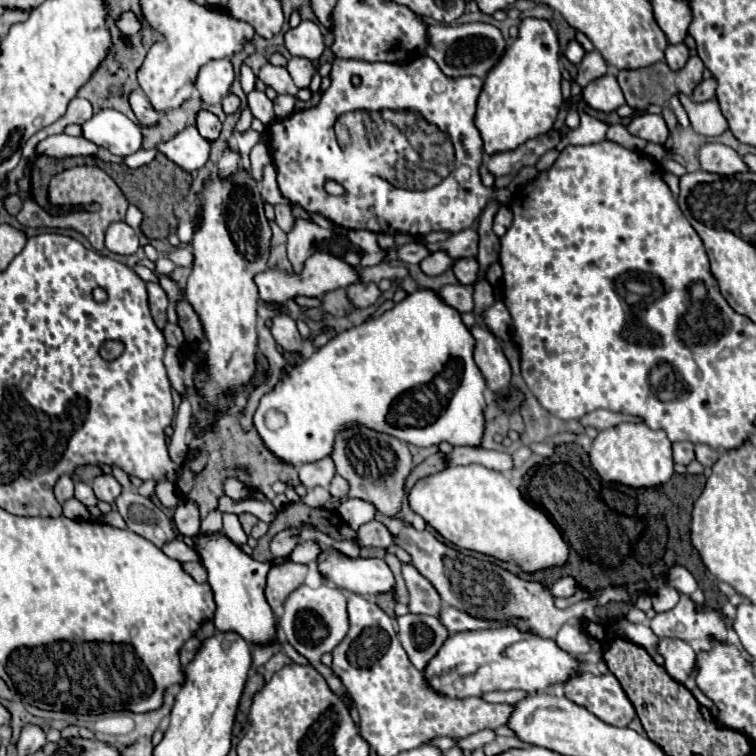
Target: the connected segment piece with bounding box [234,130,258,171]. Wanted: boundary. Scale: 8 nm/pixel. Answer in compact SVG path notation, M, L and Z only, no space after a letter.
M248 130L246 134L234 132L234 142L236 142L236 148L242 152L241 167L244 168L244 170L250 171L251 163L250 160L248 160L248 154L250 154L250 150L254 148L254 144L258 142L258 134L256 134L254 130Z

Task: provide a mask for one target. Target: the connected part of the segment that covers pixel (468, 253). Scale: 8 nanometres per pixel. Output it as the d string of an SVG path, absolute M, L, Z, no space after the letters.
M468 228L464 232L458 232L454 236L450 236L446 242L438 242L438 244L426 244L430 252L436 250L446 250L454 260L458 258L474 258L478 254L478 234L476 230Z

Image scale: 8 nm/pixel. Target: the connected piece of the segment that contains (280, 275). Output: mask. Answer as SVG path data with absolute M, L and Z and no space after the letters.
M316 252L304 262L302 272L286 272L280 268L268 268L268 270L256 274L254 280L256 280L262 302L286 304L288 300L294 300L296 296L308 296L308 298L318 296L320 298L326 292L332 292L336 288L346 288L346 286L358 282L358 272L354 268L350 268L342 258L336 258L328 252Z

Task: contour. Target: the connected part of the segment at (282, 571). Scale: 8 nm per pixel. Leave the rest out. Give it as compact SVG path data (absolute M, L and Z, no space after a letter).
M286 562L270 568L266 580L266 600L272 606L272 610L282 606L288 594L304 584L306 574L308 574L308 566L294 562Z

